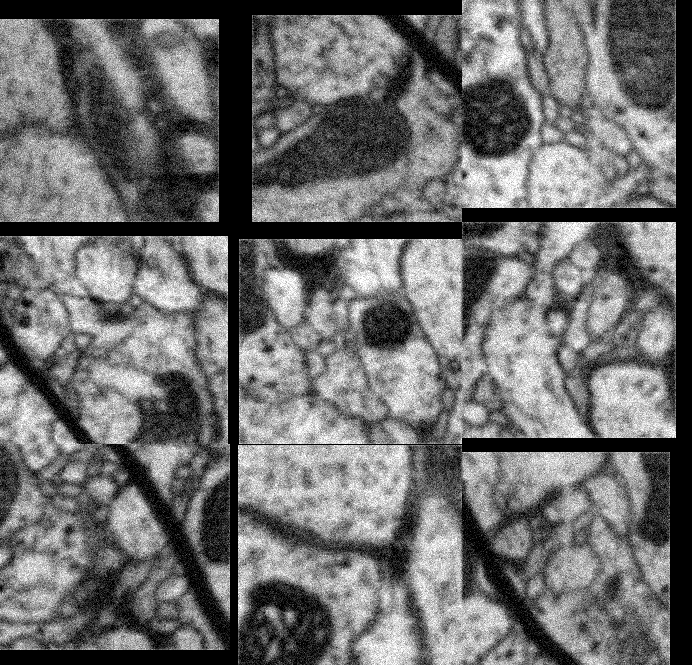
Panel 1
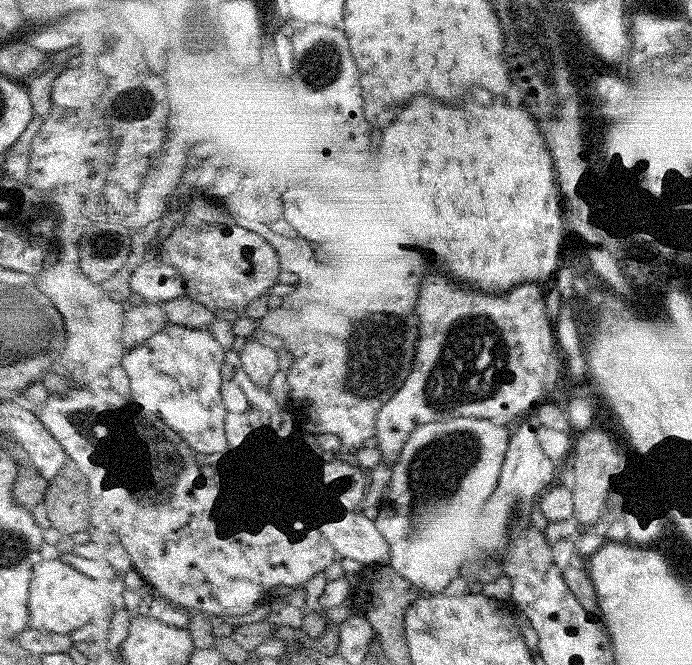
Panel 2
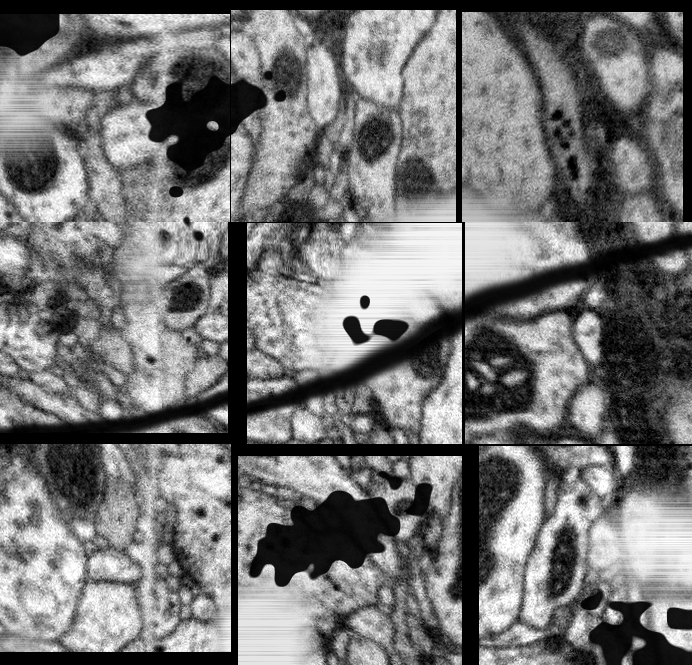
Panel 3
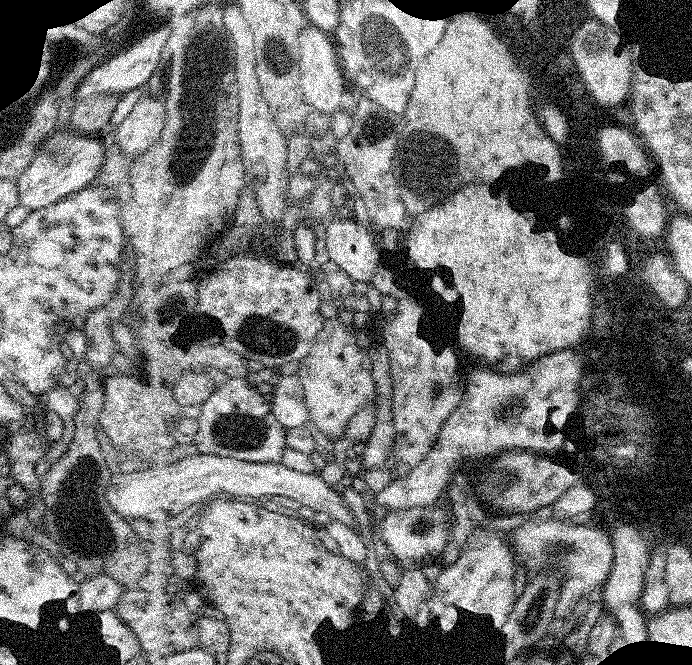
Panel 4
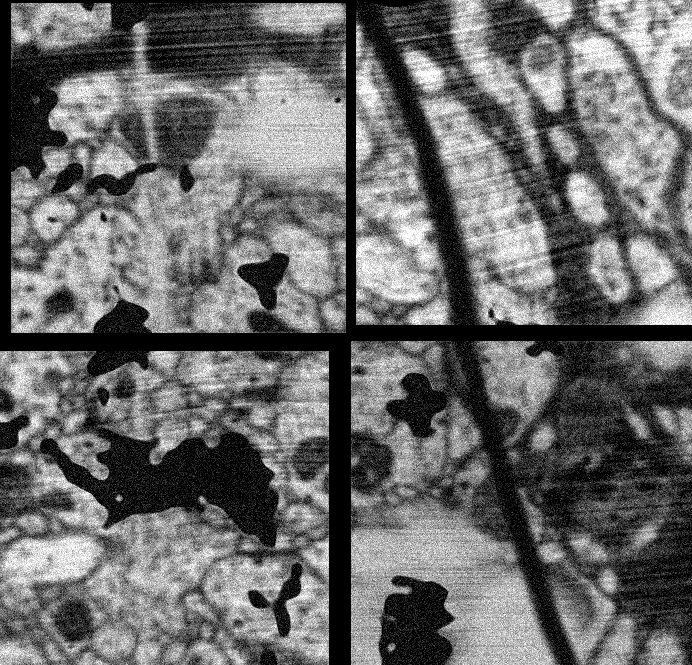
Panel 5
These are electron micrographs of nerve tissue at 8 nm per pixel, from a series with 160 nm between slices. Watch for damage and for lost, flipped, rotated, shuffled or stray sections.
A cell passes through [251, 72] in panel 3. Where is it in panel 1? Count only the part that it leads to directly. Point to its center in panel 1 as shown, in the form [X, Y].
[610, 498]

